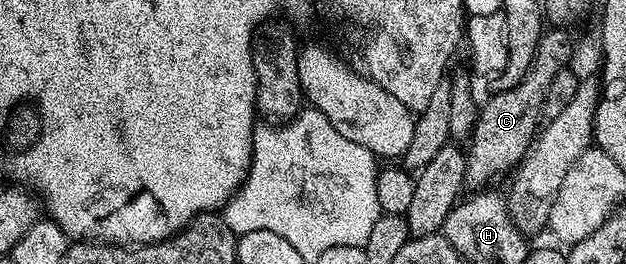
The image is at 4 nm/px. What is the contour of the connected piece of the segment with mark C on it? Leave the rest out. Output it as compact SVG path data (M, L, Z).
M561 27L546 28L541 34L535 59L527 75L523 75L515 87L494 92L494 97L486 105L480 106L477 123L468 142L469 149L465 153L465 185L471 187L470 190L484 190L488 186L485 184L496 173L516 170L525 158L542 124L541 108L547 87L551 87L551 79L555 79L555 75L559 75L559 71L566 68L573 57L573 41L565 33L568 32Z

